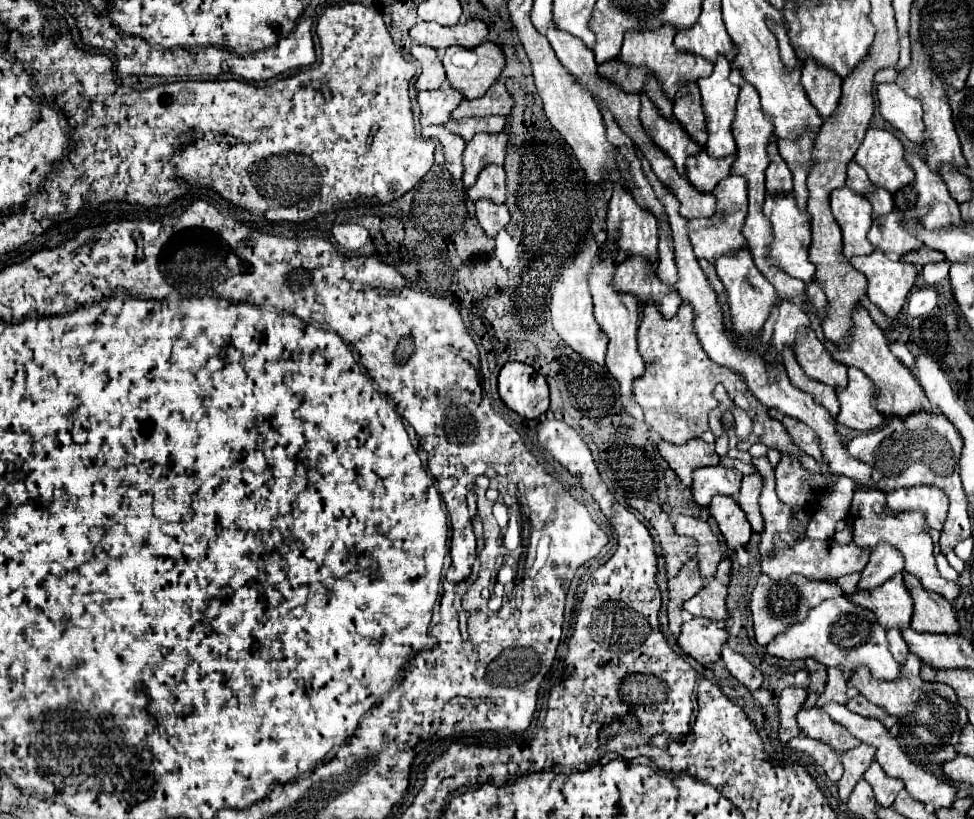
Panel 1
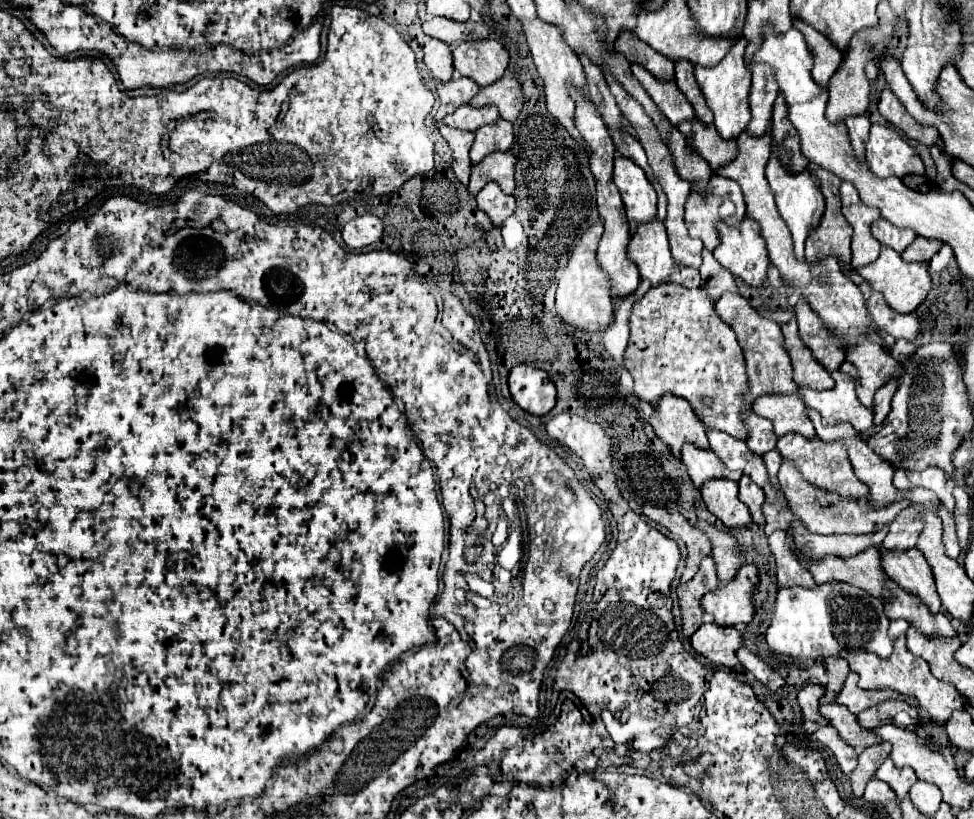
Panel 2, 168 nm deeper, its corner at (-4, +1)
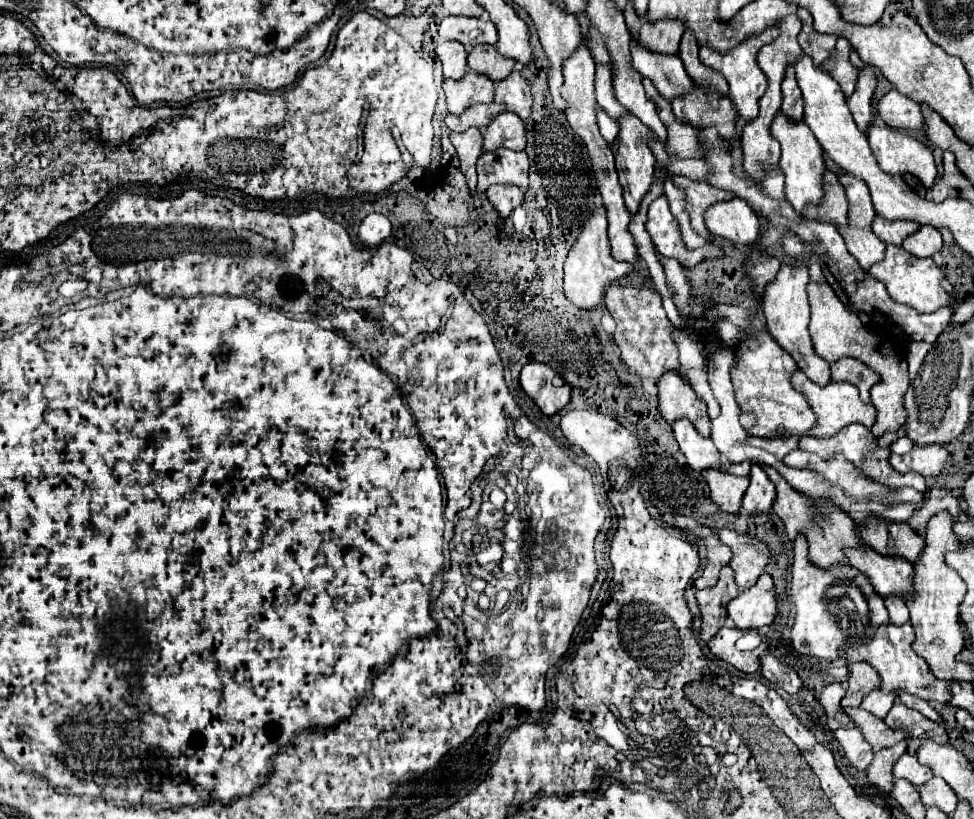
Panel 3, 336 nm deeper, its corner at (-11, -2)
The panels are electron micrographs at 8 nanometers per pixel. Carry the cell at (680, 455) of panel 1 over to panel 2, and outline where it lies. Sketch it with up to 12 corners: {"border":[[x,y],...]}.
{"border":[[666,394],[650,420],[680,458],[686,442],[708,450],[704,424],[684,398]]}

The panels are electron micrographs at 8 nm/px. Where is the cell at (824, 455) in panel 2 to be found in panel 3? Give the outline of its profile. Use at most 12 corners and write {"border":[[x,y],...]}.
{"border":[[851,423],[833,437],[801,437],[803,451],[845,455],[873,481],[911,485],[925,493],[919,473],[897,473],[889,447],[865,425]]}

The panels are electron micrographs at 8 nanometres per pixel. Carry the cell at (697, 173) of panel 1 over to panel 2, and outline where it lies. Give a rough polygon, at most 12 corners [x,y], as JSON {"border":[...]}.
{"border":[[692,124],[690,144],[712,172],[738,154],[736,142],[722,140],[712,124]]}

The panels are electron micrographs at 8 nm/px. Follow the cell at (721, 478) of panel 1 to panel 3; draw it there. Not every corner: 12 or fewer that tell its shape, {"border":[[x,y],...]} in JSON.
{"border":[[685,417],[675,421],[675,435],[695,471],[719,469],[749,475],[751,461],[727,461],[711,437],[701,437]]}

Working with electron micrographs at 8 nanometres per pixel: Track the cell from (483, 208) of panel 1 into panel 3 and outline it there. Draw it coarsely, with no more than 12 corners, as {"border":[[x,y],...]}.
{"border":[[491,185],[487,197],[501,217],[523,203],[515,185]]}

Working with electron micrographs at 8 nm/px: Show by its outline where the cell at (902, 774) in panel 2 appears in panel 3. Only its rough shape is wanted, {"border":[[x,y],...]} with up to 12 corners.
{"border":[[903,753],[893,767],[895,779],[927,783],[933,773],[915,755]]}

